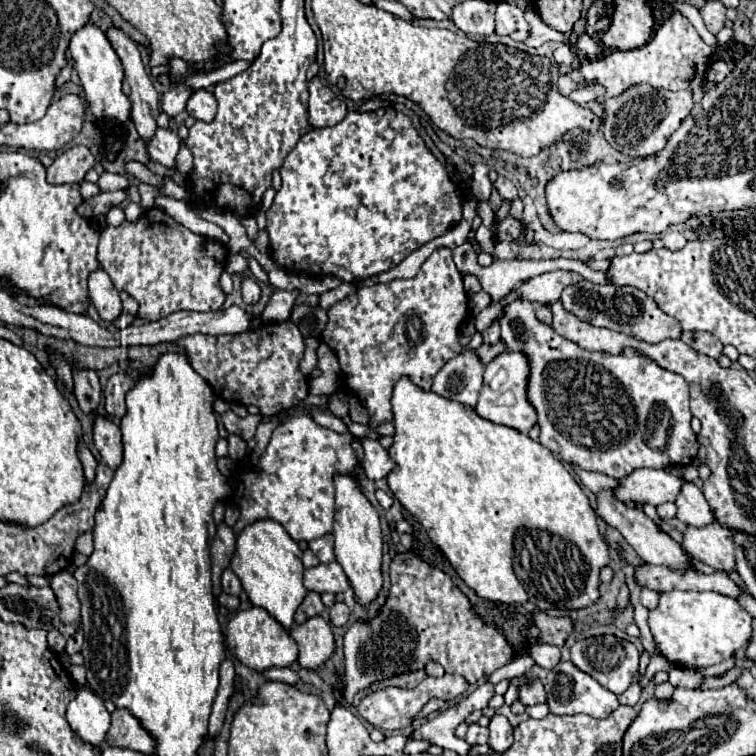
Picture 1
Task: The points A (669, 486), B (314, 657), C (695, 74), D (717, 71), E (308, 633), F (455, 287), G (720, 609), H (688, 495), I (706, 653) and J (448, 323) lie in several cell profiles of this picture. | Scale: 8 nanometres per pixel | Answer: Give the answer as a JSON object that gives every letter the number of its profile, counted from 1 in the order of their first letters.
{"A":1,"B":2,"C":3,"D":4,"E":2,"F":5,"G":6,"H":7,"I":6,"J":5}

